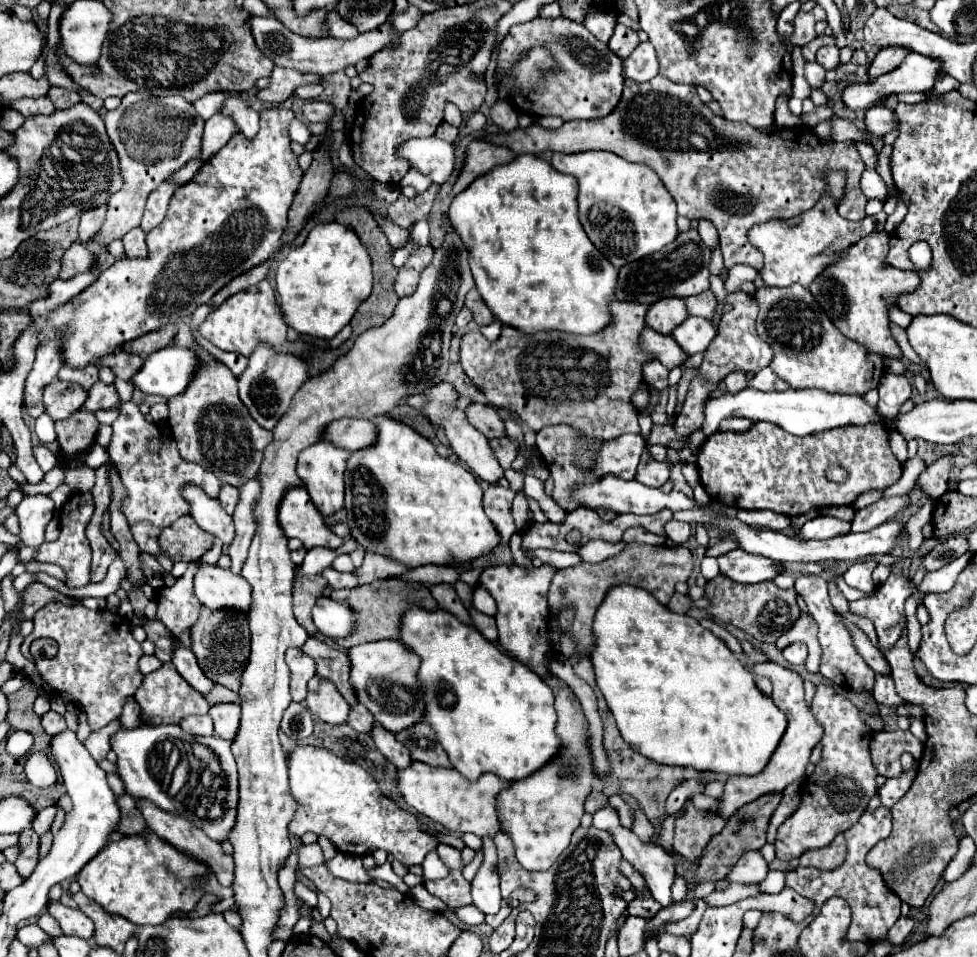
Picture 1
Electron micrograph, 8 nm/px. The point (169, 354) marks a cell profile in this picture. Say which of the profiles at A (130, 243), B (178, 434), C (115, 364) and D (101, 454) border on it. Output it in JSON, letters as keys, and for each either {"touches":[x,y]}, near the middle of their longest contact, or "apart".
{"A":"apart","B":{"touches":[194,368]},"C":{"touches":[138,370]},"D":"apart"}

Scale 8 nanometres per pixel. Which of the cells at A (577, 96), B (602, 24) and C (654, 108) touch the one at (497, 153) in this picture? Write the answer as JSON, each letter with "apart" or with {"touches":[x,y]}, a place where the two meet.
{"A":"apart","B":"apart","C":{"touches":[497,144]}}

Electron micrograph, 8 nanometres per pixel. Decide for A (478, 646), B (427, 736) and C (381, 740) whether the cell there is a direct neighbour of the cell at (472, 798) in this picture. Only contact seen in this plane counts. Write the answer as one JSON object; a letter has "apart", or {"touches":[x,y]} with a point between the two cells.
{"A":{"touches":[480,776]},"B":{"touches":[430,764]},"C":{"touches":[406,766]}}

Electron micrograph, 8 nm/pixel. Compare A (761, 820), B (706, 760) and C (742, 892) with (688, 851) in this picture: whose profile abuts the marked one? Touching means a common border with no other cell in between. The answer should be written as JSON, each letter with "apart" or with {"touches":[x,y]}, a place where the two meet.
{"A":{"touches":[709,840]},"B":"apart","C":"apart"}

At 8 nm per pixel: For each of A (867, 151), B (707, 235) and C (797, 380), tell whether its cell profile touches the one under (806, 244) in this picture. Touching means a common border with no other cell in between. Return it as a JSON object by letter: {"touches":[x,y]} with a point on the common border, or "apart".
{"A":"apart","B":"apart","C":{"touches":[788,286]}}

